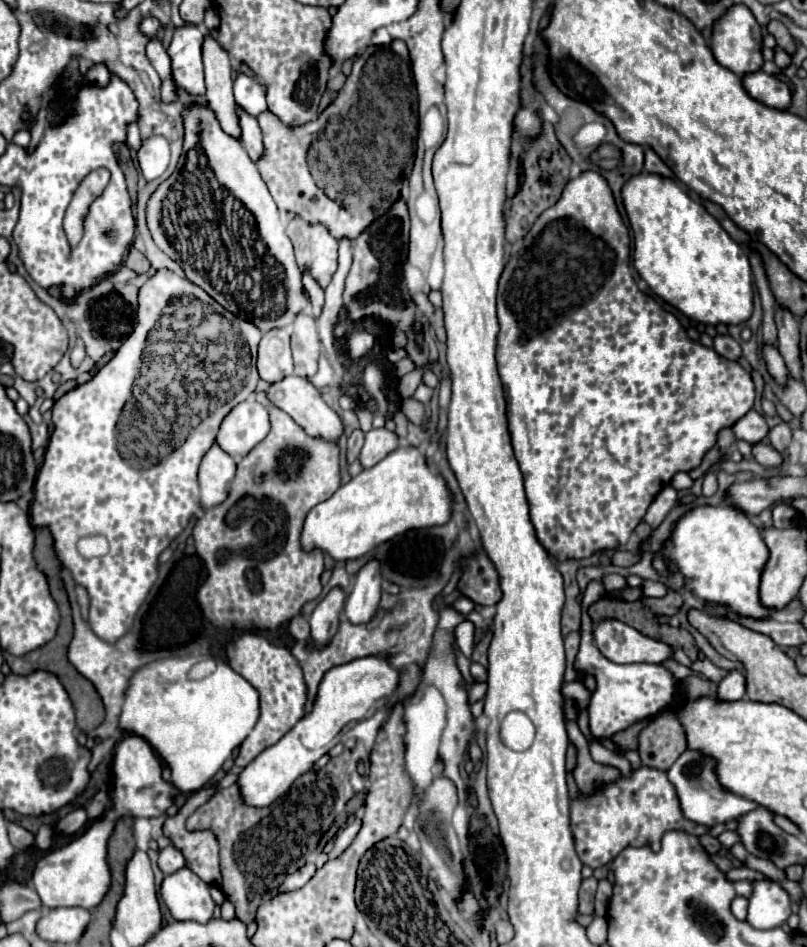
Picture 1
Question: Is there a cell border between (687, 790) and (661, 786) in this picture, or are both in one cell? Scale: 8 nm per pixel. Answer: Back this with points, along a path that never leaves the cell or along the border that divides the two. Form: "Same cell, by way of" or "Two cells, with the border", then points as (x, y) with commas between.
Two cells, with the border (667, 771), (668, 780), (672, 782), (673, 787), (676, 789), (677, 799), (680, 799), (681, 811), (684, 813), (685, 819), (710, 827)

